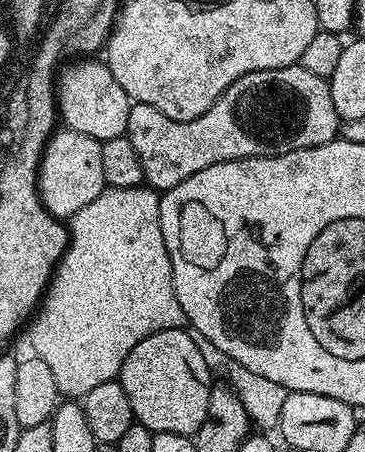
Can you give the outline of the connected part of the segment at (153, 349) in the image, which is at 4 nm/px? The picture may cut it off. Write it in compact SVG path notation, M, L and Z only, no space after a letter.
M188 329L165 330L164 332L152 332L152 336L144 336L132 352L128 352L128 360L124 360L121 372L116 381L124 388L128 396L128 404L132 404L134 421L137 425L147 426L149 430L159 434L160 432L180 432L193 436L204 424L204 416L208 416L208 400L212 389L212 373L200 351L193 344Z

